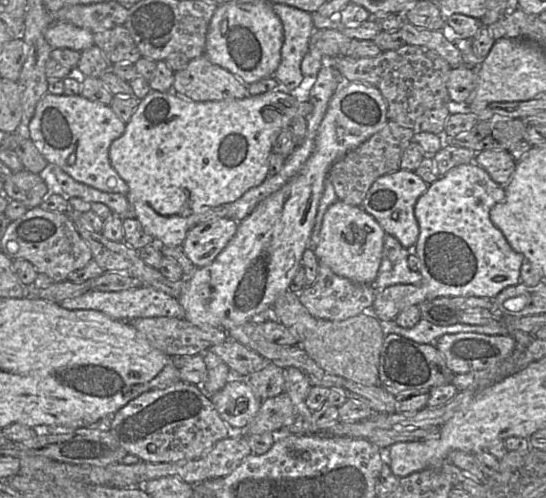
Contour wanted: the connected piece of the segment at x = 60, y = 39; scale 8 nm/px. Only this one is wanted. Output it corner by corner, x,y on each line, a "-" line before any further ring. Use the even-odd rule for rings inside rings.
54,22
45,32
52,48
69,48
82,52
94,45
94,33
69,22

